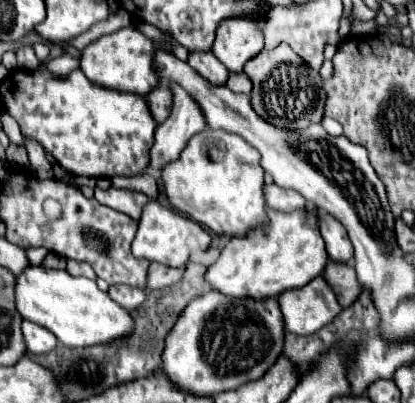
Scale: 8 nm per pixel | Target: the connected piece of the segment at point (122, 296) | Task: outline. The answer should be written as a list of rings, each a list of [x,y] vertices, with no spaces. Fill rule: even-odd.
[[[112,285],[108,295],[122,305],[126,311],[136,309],[138,305],[142,305],[142,301],[146,299],[146,291],[144,289],[136,289],[136,287],[126,287],[126,285]]]

